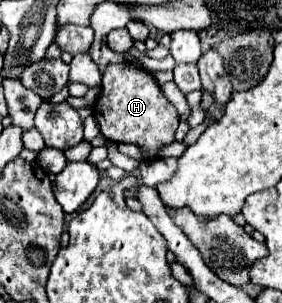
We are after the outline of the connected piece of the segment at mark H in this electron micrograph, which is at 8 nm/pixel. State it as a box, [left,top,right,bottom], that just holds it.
[93,62,179,154]

